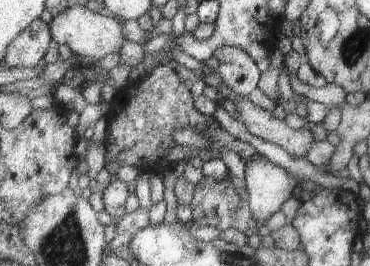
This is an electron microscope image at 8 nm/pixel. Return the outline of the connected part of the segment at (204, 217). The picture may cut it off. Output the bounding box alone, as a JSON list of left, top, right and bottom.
[190,174,265,233]

